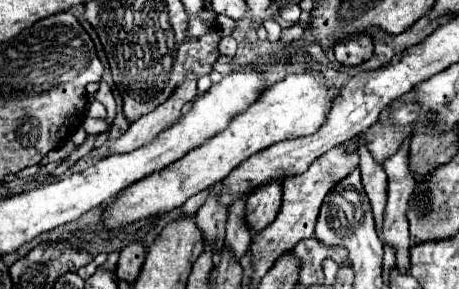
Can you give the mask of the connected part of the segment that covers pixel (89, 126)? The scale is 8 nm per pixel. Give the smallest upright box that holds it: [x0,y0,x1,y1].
[82,117,109,135]

